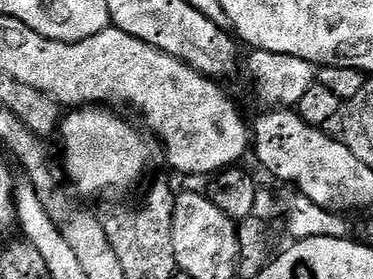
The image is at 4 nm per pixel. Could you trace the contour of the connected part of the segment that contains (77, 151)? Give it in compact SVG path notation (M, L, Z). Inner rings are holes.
M80 106L69 112L72 113L63 117L58 129L58 140L64 143L62 168L66 176L68 171L68 176L72 179L71 187L83 197L82 195L94 195L99 188L138 183L152 156L152 148L148 145L149 137L139 127L136 129L130 121L115 116L112 113L115 111L104 106ZM103 132L112 133L105 138L104 144L96 144L96 136Z

